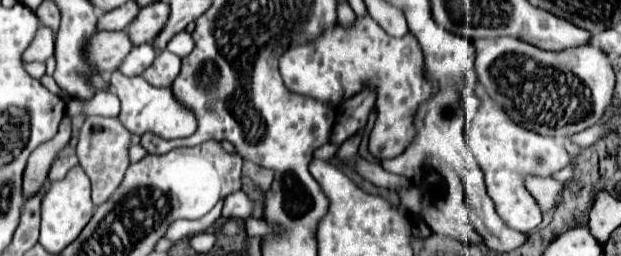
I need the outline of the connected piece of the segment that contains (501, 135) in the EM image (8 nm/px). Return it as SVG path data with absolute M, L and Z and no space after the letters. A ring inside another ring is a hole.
M479 95L477 115L467 127L467 143L475 155L483 175L487 193L495 203L499 215L505 215L505 225L515 231L531 231L541 223L541 211L535 199L525 189L525 177L549 177L569 165L569 151L553 137L545 137L525 127L511 123L509 115L489 95Z

